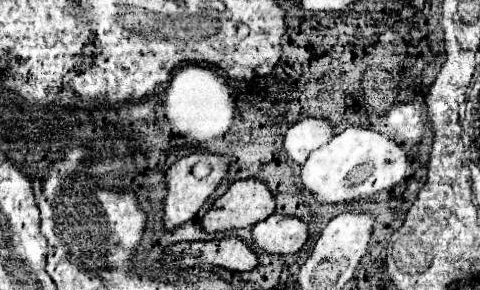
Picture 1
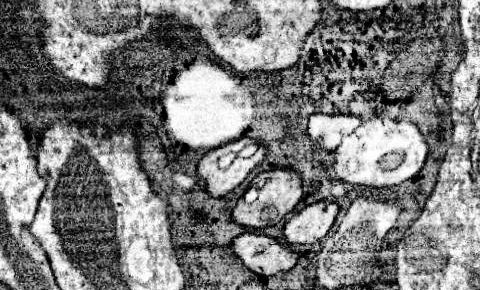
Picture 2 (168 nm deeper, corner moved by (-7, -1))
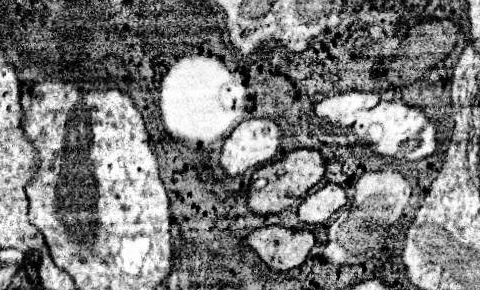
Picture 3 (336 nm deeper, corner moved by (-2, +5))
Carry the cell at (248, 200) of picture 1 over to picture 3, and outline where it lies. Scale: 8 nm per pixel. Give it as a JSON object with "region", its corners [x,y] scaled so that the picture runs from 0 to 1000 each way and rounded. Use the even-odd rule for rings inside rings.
{"region":[[[619,514],[598,528],[590,548],[556,562],[531,590],[527,610],[552,610],[556,638],[540,659],[519,652],[515,659],[515,707],[535,741],[560,741],[560,734],[585,734],[598,714],[606,714],[623,679],[631,679],[677,597],[677,555],[665,521],[652,514]]]}

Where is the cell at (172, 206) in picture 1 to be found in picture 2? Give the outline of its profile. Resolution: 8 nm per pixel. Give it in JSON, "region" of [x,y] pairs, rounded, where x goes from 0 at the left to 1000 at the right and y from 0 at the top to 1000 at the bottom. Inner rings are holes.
{"region":[[[500,472],[429,528],[413,562],[413,597],[433,631],[429,659],[442,679],[467,679],[471,666],[492,652],[554,548],[554,528],[554,507],[538,479],[521,472]],[[471,528],[488,528],[492,541],[471,583],[458,583],[454,548]]]}

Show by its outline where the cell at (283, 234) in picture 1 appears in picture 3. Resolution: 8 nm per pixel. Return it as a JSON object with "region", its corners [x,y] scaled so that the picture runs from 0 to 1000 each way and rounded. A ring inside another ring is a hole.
{"region":[[[685,631],[656,672],[631,686],[619,721],[619,755],[640,776],[673,776],[706,714],[723,700],[723,672],[706,638]]]}

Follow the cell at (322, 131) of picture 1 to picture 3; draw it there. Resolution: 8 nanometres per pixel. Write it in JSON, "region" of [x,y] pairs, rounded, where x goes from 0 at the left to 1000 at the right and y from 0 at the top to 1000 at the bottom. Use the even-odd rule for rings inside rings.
{"region":[[[744,307],[706,321],[654,359],[654,386],[665,410],[685,410],[690,431],[727,441],[742,417],[748,369],[777,372],[792,352],[788,324],[756,321]]]}

